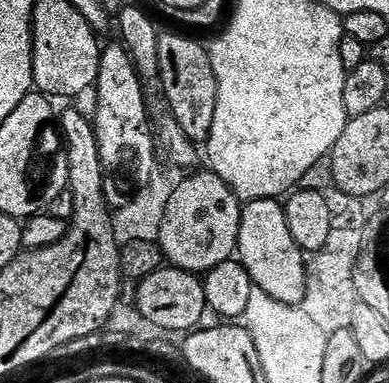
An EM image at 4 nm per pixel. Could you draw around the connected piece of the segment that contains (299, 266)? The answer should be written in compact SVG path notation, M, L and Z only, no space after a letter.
M268 199L246 202L242 206L242 211L237 257L249 271L252 283L255 284L255 287L265 291L266 295L272 296L273 299L277 299L283 304L302 306L309 284L309 265L307 261L303 262L305 254L297 247L297 243L293 239L293 231L289 231L286 208L278 200Z

